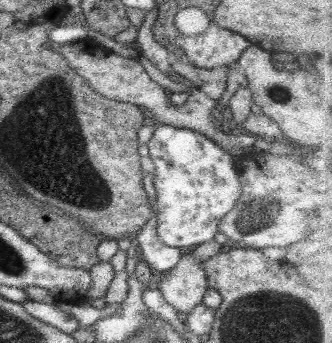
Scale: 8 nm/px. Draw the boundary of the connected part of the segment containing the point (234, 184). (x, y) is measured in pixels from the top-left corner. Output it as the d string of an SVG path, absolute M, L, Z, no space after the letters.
M155 124L147 142L154 164L156 235L165 245L188 251L213 240L218 224L237 202L241 183L232 156L208 137L175 126Z

